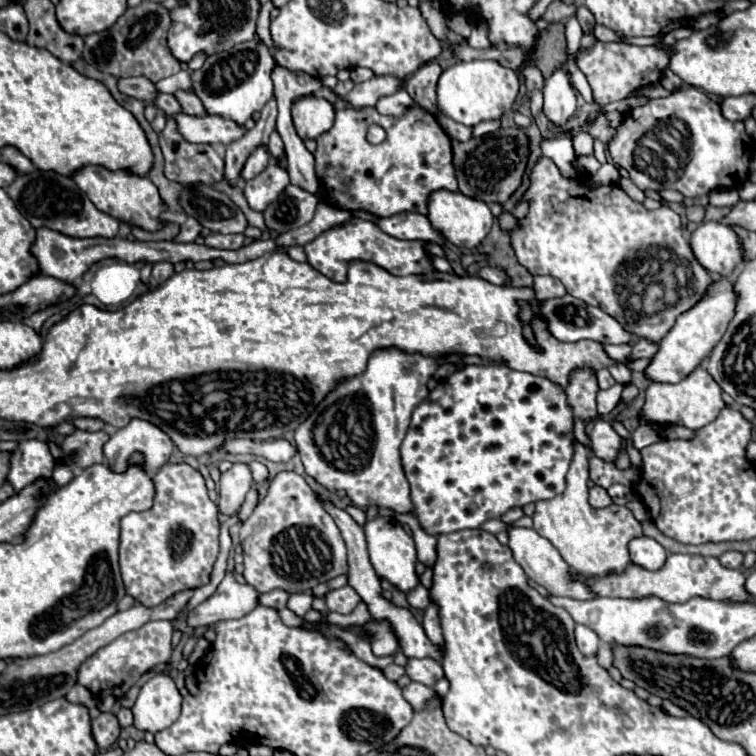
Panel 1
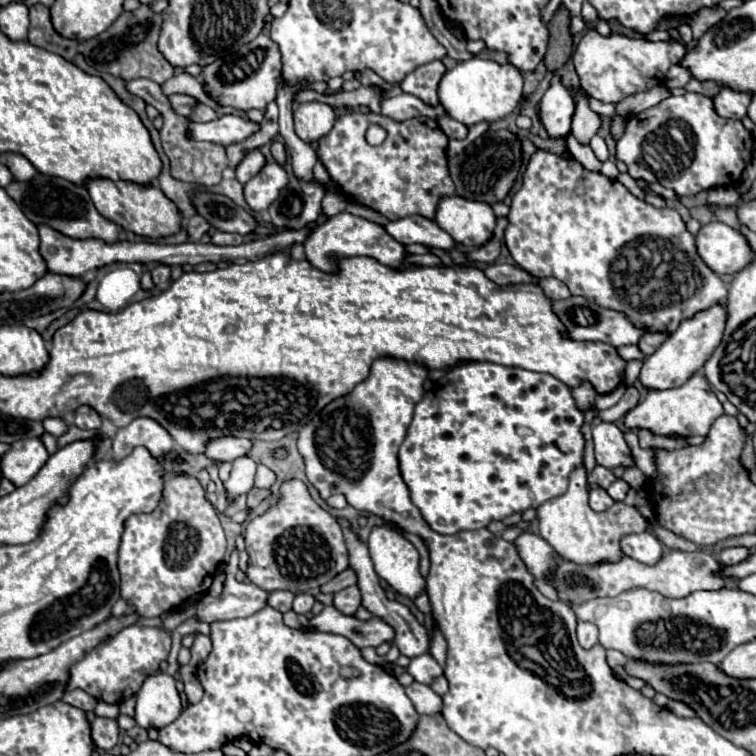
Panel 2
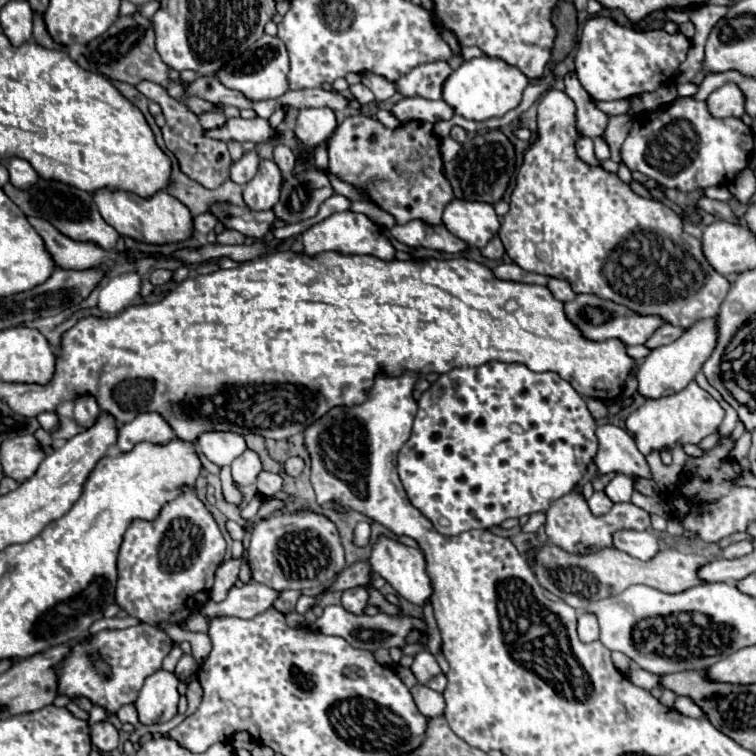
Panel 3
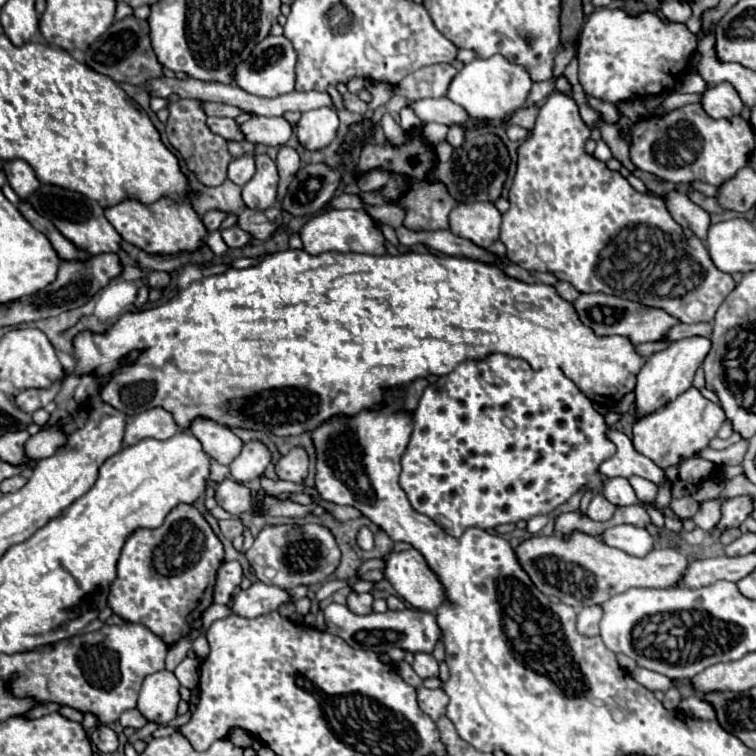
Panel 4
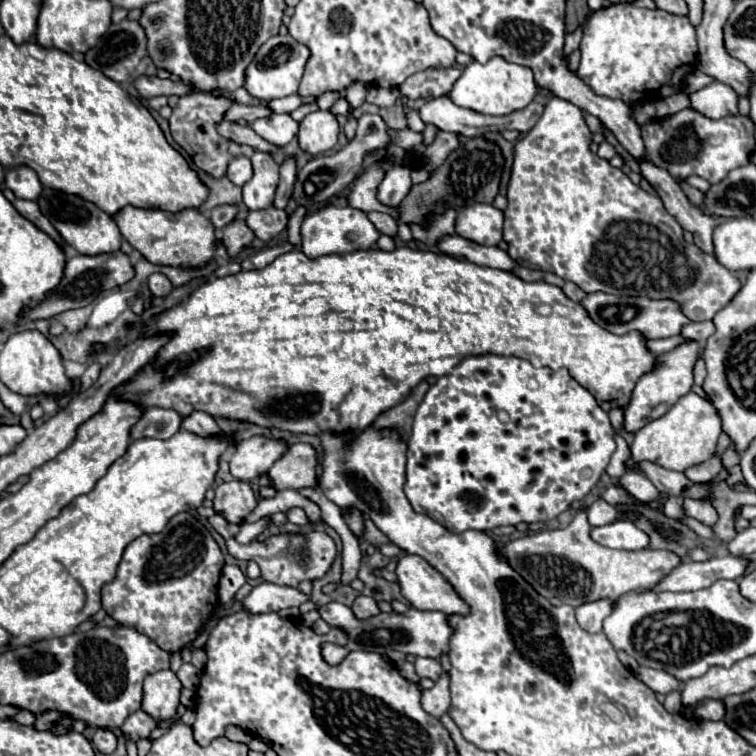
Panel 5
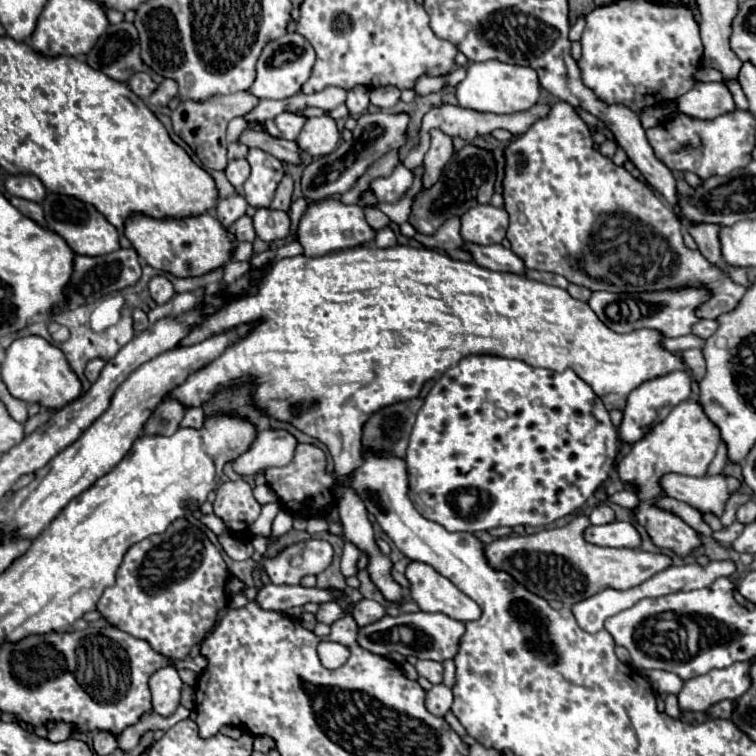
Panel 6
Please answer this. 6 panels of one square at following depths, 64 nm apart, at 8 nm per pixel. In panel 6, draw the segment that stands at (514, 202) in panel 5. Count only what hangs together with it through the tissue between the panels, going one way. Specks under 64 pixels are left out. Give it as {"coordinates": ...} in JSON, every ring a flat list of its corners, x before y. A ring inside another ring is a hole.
{"coordinates":[[556,102,548,116,534,122,532,128,528,132,524,132,522,136,514,138,510,142,510,146,506,148,506,178,504,178,504,210,510,216,510,224,506,230,506,238,512,244,512,252,522,258,526,268,532,270,544,270,544,272,554,272,564,276,568,282,574,282,578,286,584,286,588,290,606,290,606,292,624,292,624,294,640,294,640,292,658,292,658,290,676,290,676,288,706,288,710,292,710,298,706,302,702,302,696,308,696,316,698,318,718,318,722,312,730,312,730,308,734,308,734,304,738,304,738,300,742,298,742,292,746,292,746,288,742,284,736,284,722,268,714,266,712,262,708,262,698,250,690,250,686,248,686,244,682,242,682,226,680,220,676,218,674,212,670,212,670,208,666,208,666,204,652,192,650,186,646,186,644,182,636,180,628,170,624,170,622,166,614,166,614,162,606,156,602,156,598,150,594,150,594,142,592,142,592,132,588,130,588,126,584,124,584,120,578,116,578,112,574,110,574,106,570,106,568,102]]}

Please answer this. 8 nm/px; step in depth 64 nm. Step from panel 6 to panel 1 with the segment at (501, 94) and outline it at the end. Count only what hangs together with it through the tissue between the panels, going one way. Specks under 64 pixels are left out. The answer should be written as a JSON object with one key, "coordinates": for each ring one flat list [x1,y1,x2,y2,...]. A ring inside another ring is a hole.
{"coordinates":[[496,60,456,62,442,70,438,80,438,110,464,126,476,126,484,120,496,120,512,110,518,96,518,74,500,66]]}

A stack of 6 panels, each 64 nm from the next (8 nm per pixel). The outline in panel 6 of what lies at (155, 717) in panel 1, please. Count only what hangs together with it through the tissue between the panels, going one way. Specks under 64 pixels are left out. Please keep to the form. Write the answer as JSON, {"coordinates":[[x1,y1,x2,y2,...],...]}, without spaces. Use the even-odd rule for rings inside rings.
{"coordinates":[[174,666,160,668,148,680,148,688,152,694,152,712,160,716,170,716,180,704,182,680]]}

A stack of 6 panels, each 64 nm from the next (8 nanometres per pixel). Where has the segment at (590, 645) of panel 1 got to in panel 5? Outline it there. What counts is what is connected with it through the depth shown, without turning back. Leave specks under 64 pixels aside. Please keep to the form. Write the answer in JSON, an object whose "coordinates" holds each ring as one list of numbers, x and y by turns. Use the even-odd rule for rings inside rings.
{"coordinates":[[596,600,590,604,582,604,576,608,576,618,582,630,586,632,602,632,602,620,610,614,612,600]]}

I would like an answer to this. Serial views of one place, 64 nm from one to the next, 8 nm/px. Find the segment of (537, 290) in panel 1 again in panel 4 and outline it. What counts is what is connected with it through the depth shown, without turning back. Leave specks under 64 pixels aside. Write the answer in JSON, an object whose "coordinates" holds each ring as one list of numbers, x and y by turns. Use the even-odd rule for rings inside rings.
{"coordinates":[[556,282,554,288,556,288,556,292,558,292,564,300,568,300,568,302,574,302,574,300,580,296,580,292,578,292,570,282]]}

